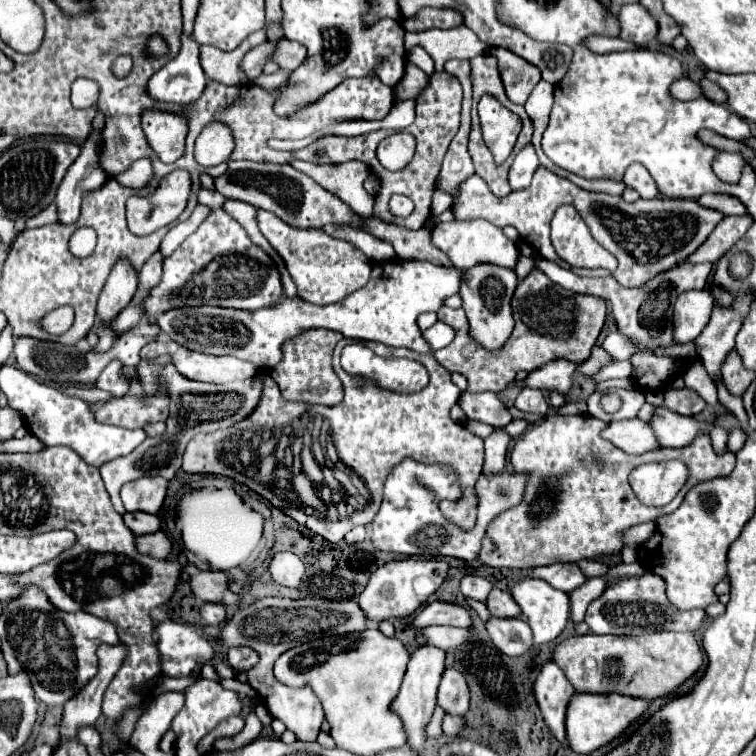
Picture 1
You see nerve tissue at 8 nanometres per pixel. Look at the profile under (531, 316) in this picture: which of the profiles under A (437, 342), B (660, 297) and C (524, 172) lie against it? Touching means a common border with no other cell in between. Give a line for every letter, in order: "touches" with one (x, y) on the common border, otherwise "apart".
A: touches (453, 333)
B: touches (571, 290)
C: apart

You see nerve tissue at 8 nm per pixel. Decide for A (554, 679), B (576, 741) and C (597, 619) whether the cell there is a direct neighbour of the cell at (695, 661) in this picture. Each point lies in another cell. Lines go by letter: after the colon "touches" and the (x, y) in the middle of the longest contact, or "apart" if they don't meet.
A: touches (565, 675)
B: touches (614, 692)
C: touches (646, 633)

